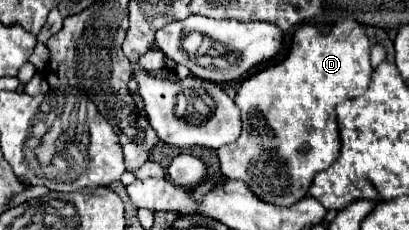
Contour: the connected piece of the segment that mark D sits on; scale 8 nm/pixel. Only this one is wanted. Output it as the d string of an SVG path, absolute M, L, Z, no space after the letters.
M346 18L328 30L316 24L300 26L292 36L290 54L282 62L242 80L236 94L236 106L242 112L242 134L234 144L222 146L216 152L222 176L246 182L260 200L276 206L292 206L302 200L308 194L314 174L328 170L340 156L340 134L334 112L336 104L362 96L368 90L370 76L370 40L356 20Z

